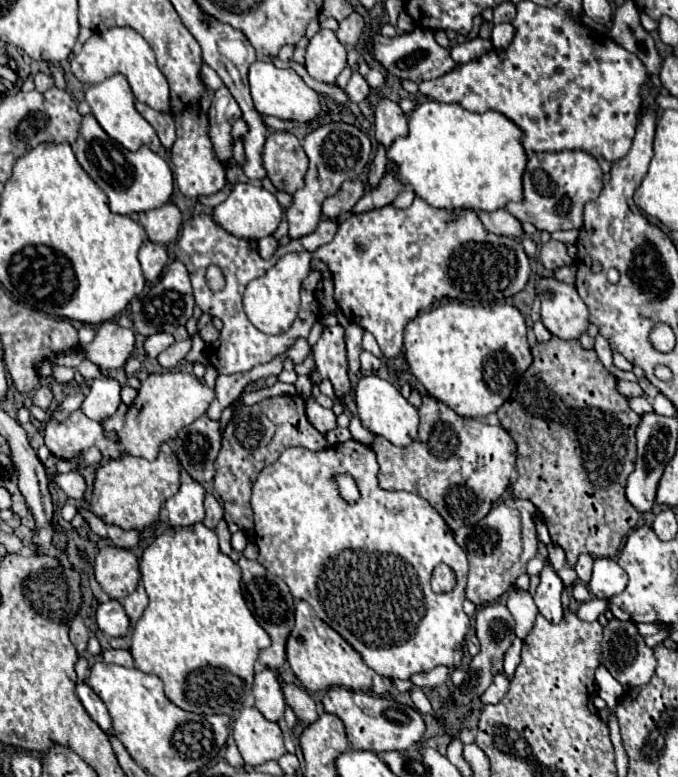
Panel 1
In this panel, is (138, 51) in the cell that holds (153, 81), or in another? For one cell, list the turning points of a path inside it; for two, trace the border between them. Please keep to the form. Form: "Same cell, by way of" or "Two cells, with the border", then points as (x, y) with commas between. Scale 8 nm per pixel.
Same cell, by way of (141, 68)

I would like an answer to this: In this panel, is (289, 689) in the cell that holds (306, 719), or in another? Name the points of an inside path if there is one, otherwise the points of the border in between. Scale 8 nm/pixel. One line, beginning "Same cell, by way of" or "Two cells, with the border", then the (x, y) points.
Same cell, by way of (297, 703)

